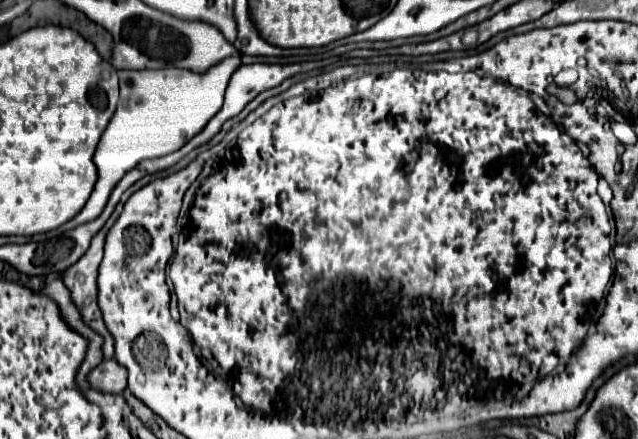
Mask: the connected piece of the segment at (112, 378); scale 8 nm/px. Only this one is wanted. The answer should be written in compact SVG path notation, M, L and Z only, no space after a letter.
M102 361L90 375L90 383L104 393L122 393L128 387L128 369L118 361Z

